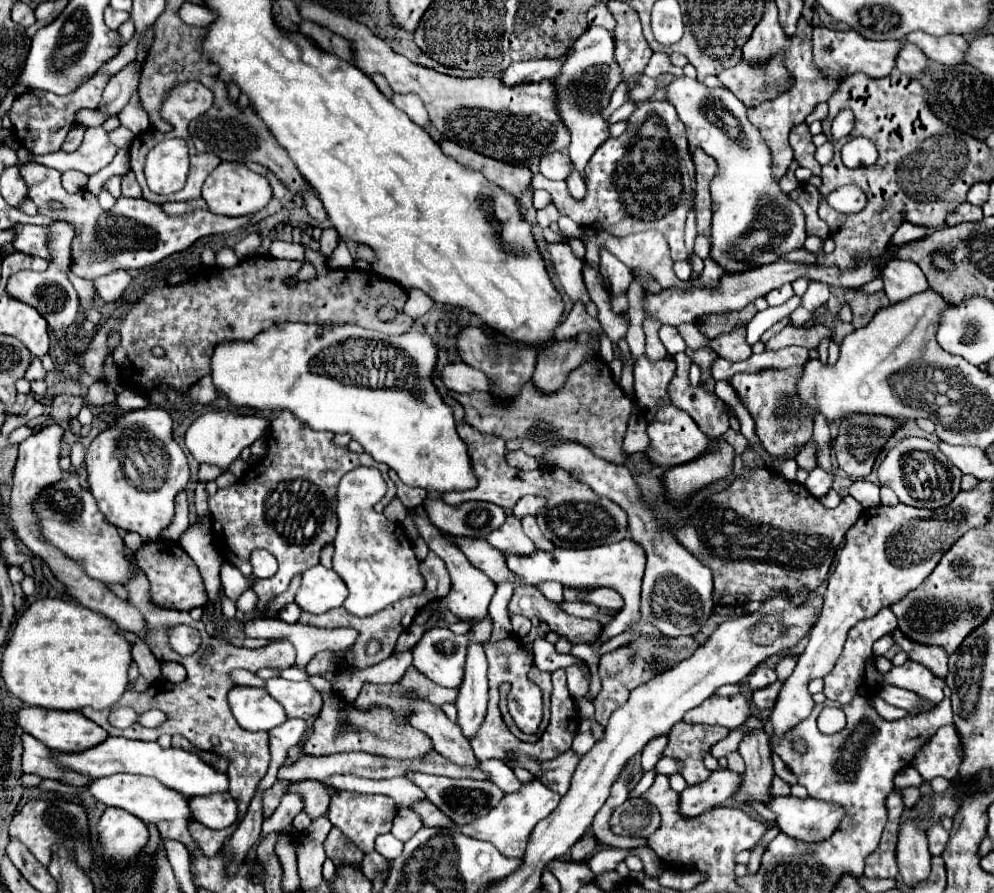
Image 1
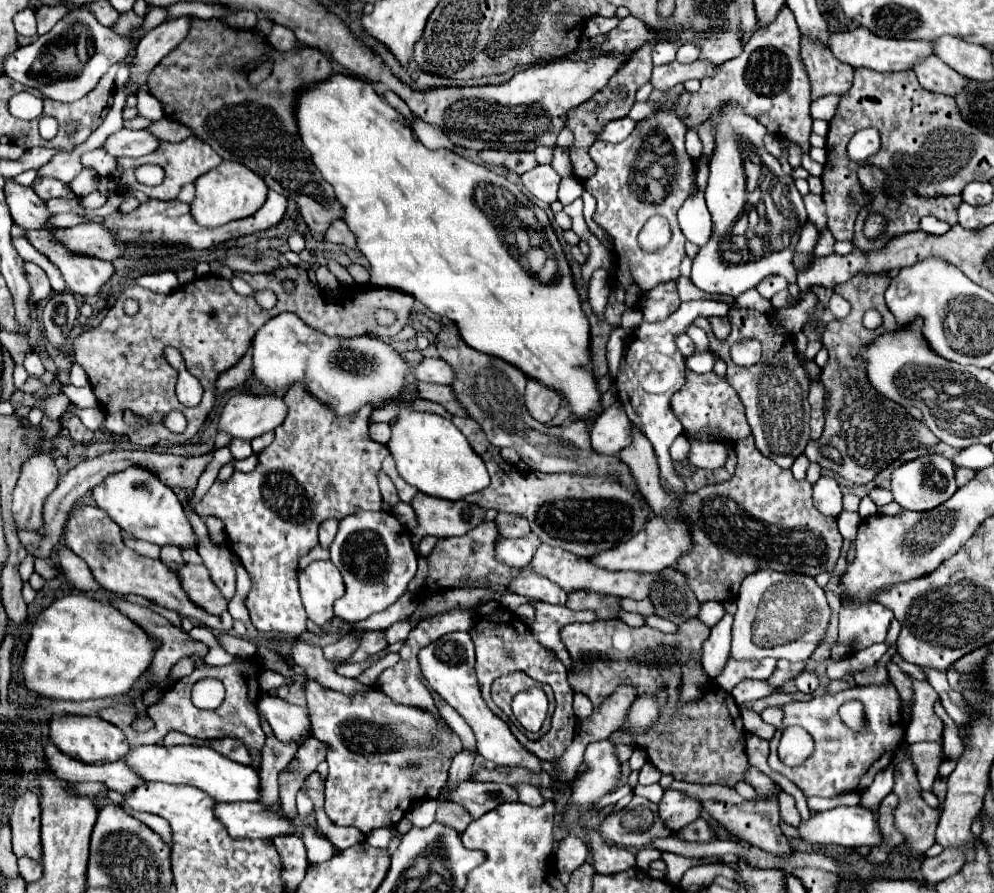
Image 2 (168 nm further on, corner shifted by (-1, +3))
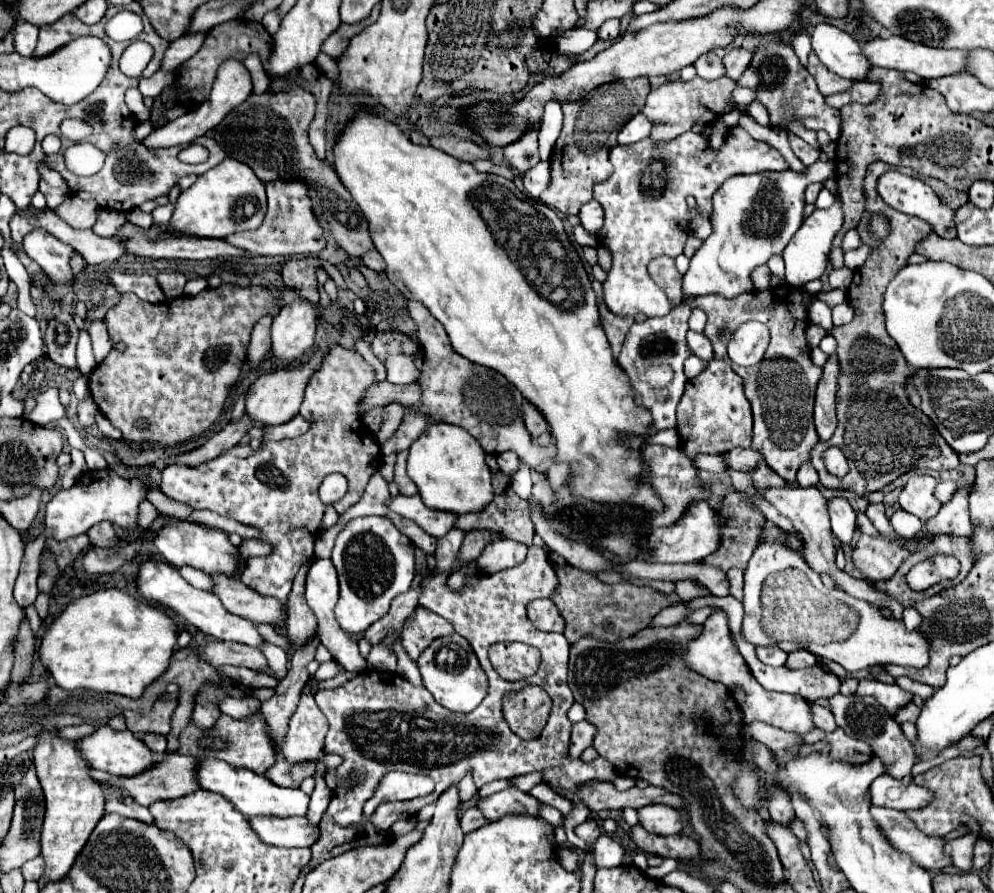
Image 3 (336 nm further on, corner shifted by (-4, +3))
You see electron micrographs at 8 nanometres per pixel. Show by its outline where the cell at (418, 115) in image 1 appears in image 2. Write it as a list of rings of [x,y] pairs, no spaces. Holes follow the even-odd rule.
[[[415,120],[415,122],[413,122],[413,130],[415,130],[415,136],[417,136],[419,140],[423,140],[423,144],[425,144],[427,148],[431,148],[431,150],[447,148],[447,150],[457,152],[457,146],[451,144],[437,126],[427,126],[425,122]]]

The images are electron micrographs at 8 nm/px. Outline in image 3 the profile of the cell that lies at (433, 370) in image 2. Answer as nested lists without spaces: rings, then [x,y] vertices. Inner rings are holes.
[[[406,354],[388,356],[386,370],[388,370],[386,380],[392,384],[418,382],[418,376],[420,376],[420,368],[414,364],[414,356],[406,356]]]

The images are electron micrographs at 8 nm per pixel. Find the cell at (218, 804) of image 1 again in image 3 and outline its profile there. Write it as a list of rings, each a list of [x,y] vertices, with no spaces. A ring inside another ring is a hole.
[[[304,816],[294,818],[248,818],[250,828],[270,846],[304,848],[318,840],[318,830]]]

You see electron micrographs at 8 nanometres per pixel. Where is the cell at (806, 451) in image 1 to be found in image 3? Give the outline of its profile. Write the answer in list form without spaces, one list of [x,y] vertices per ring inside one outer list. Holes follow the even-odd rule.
[[[832,354],[822,368],[822,378],[816,388],[814,422],[820,440],[830,440],[836,430],[836,382],[838,382],[838,358]]]

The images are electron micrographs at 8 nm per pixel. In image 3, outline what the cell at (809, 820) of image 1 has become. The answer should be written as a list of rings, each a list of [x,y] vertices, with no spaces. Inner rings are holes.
[[[872,806],[870,814],[882,828],[886,840],[898,848],[898,852],[908,854],[918,866],[926,870],[942,870],[950,864],[950,858],[942,852],[944,840],[922,834],[904,812]]]

